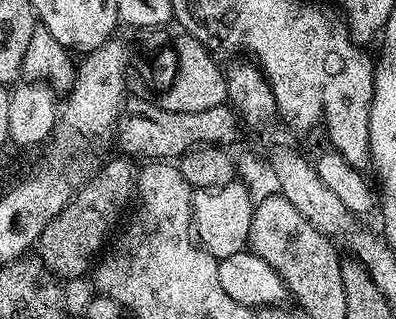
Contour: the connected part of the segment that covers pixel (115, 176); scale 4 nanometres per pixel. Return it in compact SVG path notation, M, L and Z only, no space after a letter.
M117 155L114 161L100 166L97 172L73 194L72 201L55 215L43 231L35 249L46 270L54 278L84 277L98 260L99 254L110 240L109 228L121 217L125 204L130 204L135 193L135 165L124 156Z

